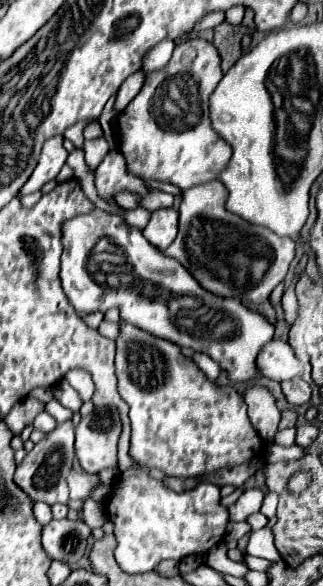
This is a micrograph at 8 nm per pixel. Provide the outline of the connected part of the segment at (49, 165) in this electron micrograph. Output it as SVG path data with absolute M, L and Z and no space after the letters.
M52 137L44 143L44 149L42 149L42 155L40 155L40 161L34 169L34 173L30 175L30 179L24 183L24 187L20 189L20 197L24 195L30 195L34 191L40 191L42 185L50 179L54 179L58 175L58 171L62 169L62 165L66 163L66 149L62 147L62 141L64 137Z

